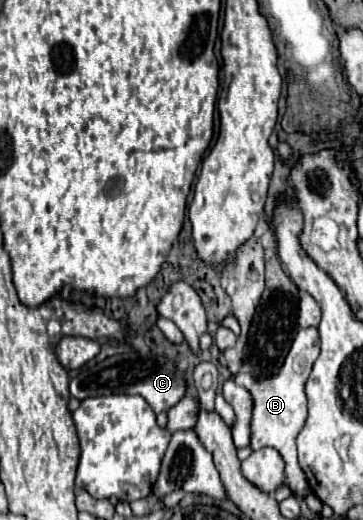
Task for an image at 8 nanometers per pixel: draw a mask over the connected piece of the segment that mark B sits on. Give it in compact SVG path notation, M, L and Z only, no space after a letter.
M311 328L299 330L299 334L293 340L291 350L287 352L281 368L267 376L267 378L257 378L247 372L235 374L235 384L243 386L249 390L253 398L253 414L251 414L251 448L259 450L265 446L273 446L279 450L279 454L285 460L285 472L287 472L287 482L291 490L297 490L301 496L307 496L309 484L305 482L305 474L297 462L297 446L295 438L305 426L307 418L307 398L305 398L305 382L311 374L313 362L317 360L319 354L319 342L317 342L317 332L313 334Z

